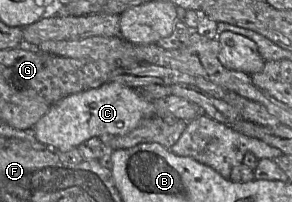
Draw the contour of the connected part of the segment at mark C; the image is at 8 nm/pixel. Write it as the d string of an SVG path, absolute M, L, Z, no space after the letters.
M105 82L97 88L91 88L79 93L70 94L50 105L47 113L32 127L35 137L43 144L54 146L59 151L68 151L92 137L103 139L106 136L126 134L136 128L144 119L157 116L154 101L149 101L140 95L139 91L118 82Z

